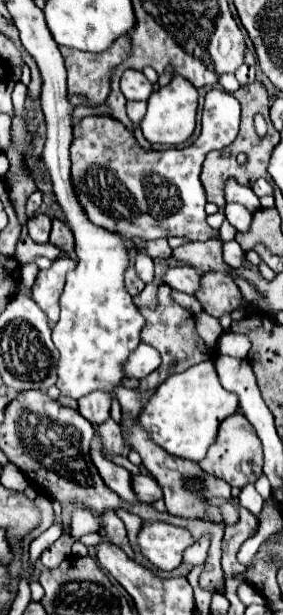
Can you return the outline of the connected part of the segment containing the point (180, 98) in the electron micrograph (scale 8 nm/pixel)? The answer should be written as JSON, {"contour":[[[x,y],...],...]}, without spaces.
{"contour":[[[173,77],[167,87],[161,87],[149,97],[149,107],[141,119],[141,131],[149,143],[167,143],[181,145],[195,131],[195,113],[197,113],[197,89],[183,77]]]}

